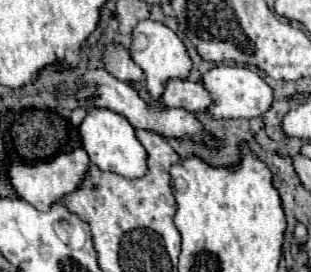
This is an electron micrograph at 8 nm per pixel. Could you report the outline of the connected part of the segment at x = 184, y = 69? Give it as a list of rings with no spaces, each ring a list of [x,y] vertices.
[[[146,21],[144,27],[134,29],[132,45],[130,45],[130,57],[144,71],[148,95],[154,101],[160,101],[162,93],[164,93],[164,87],[170,79],[188,79],[188,75],[192,71],[192,59],[186,51],[186,45],[178,39],[178,35],[174,35],[172,41],[168,41],[164,37],[164,29],[156,29],[156,27],[158,27],[158,23]]]

